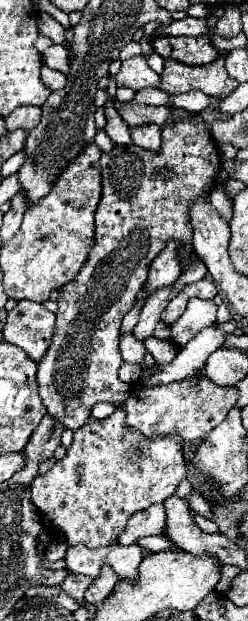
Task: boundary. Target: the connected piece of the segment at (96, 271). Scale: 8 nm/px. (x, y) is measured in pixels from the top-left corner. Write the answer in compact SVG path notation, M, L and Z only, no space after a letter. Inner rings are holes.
M199 117L199 121L183 119L177 125L165 127L159 151L149 151L137 145L117 145L109 155L103 155L99 163L103 195L95 213L95 245L77 279L59 291L55 339L45 357L39 361L37 369L39 395L47 407L47 413L51 413L55 419L61 419L61 423L71 431L79 429L89 419L95 403L113 403L115 407L121 407L129 397L131 387L117 377L117 369L123 363L119 353L119 325L133 307L149 265L169 241L177 241L177 255L183 261L193 259L193 227L189 211L195 201L203 199L207 191L215 187L221 169L221 155L209 131L205 129L203 119Z

